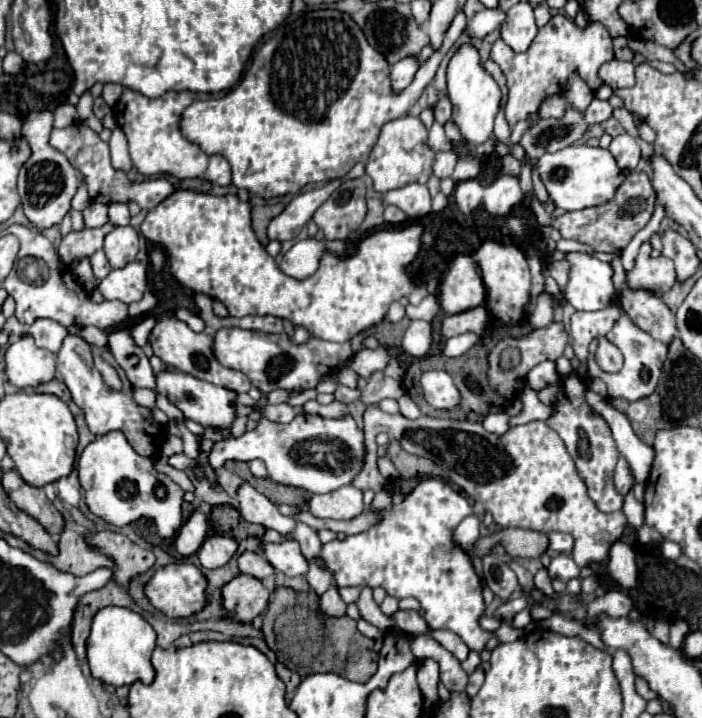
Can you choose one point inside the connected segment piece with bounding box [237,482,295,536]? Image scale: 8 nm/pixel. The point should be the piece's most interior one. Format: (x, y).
(254, 507)

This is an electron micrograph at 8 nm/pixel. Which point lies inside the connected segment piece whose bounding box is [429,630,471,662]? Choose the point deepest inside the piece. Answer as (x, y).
(452, 642)

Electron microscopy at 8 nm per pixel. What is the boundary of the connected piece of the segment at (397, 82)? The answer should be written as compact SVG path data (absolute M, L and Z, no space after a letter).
M405 58L403 62L397 62L395 66L391 66L391 88L395 94L403 92L413 82L417 68L419 68L419 62L415 62L415 58Z

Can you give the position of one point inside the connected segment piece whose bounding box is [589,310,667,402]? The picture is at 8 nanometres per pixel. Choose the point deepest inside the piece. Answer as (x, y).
(644, 357)

